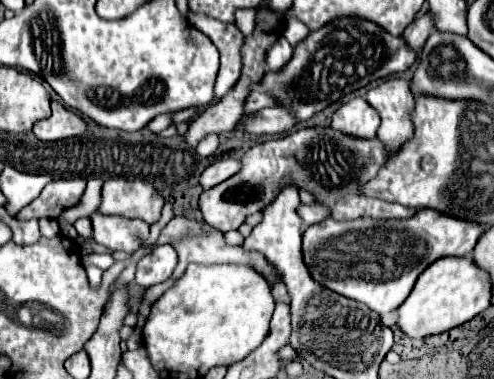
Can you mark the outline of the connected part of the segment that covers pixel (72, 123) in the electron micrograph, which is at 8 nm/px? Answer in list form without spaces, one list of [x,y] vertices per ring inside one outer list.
[[[51,102],[51,108],[53,108],[53,114],[45,120],[39,120],[33,126],[33,134],[39,140],[63,140],[85,132],[87,126],[75,110],[67,108],[61,102]]]

